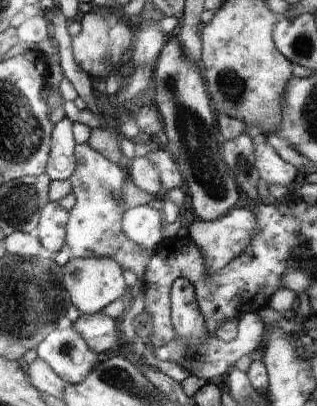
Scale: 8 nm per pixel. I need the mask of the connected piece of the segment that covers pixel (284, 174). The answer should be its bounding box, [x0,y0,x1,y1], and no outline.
[252,132,300,185]

